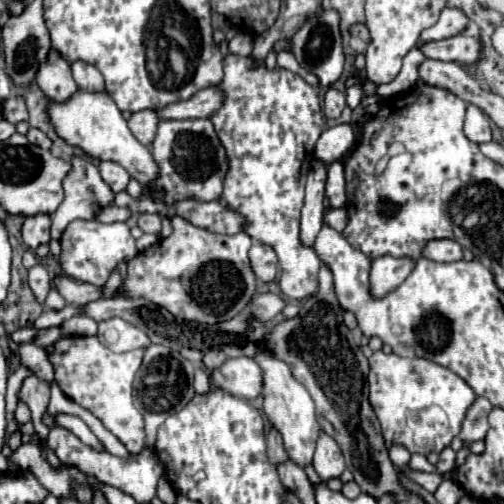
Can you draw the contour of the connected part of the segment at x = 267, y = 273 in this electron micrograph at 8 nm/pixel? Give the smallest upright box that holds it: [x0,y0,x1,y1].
[249,243,277,281]

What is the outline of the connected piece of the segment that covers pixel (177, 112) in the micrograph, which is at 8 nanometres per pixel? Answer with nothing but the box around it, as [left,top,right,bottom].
[159,87,225,119]

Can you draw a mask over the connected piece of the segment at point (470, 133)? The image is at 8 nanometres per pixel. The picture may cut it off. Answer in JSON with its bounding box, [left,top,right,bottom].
[463,105,491,143]

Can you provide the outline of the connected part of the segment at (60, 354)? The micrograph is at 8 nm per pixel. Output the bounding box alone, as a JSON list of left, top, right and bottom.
[45,337,145,455]

